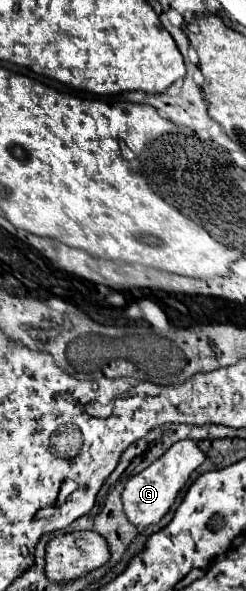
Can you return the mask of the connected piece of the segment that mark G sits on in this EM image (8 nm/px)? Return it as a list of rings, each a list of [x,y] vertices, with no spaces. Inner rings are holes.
[[[181,439],[177,443],[173,443],[153,465],[149,465],[145,471],[133,475],[123,491],[123,507],[125,507],[125,515],[127,519],[137,525],[137,529],[143,529],[151,523],[157,523],[167,511],[169,507],[175,503],[177,493],[185,487],[185,483],[189,481],[191,473],[205,461],[203,451],[197,447],[195,441],[191,439]],[[173,457],[177,457],[177,463],[171,463]]]

